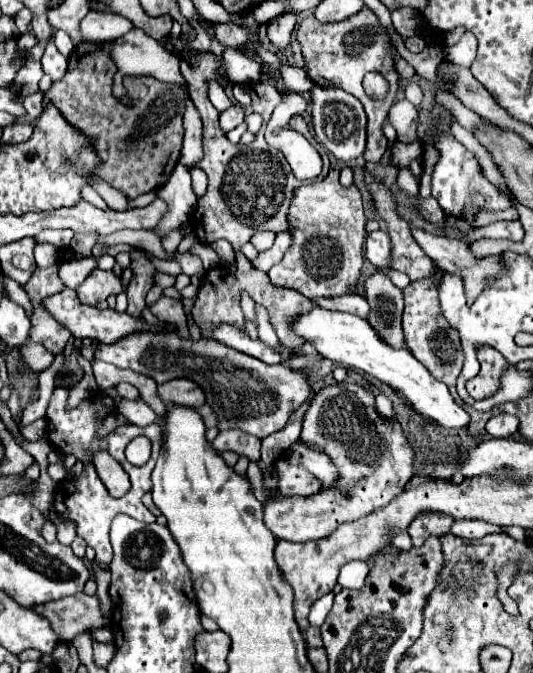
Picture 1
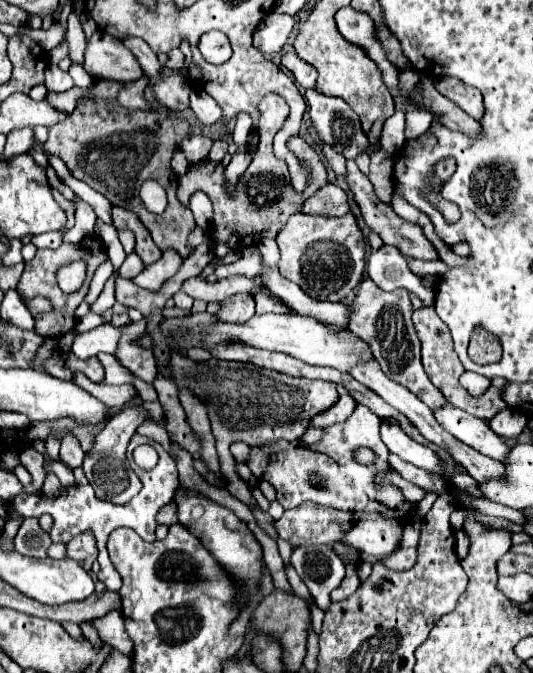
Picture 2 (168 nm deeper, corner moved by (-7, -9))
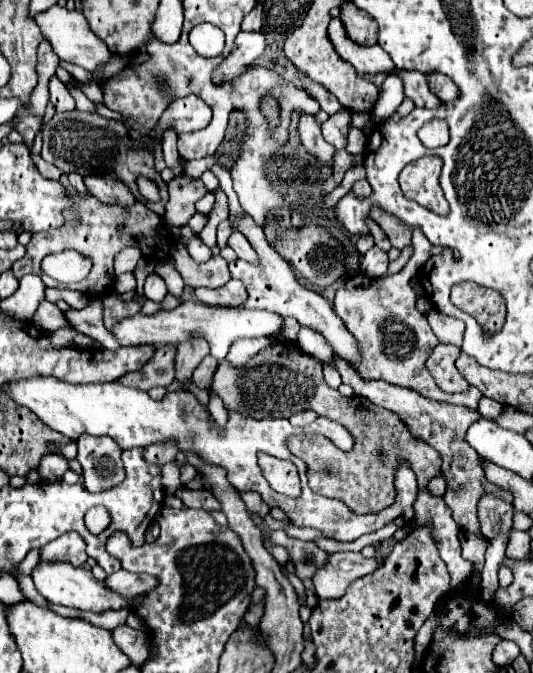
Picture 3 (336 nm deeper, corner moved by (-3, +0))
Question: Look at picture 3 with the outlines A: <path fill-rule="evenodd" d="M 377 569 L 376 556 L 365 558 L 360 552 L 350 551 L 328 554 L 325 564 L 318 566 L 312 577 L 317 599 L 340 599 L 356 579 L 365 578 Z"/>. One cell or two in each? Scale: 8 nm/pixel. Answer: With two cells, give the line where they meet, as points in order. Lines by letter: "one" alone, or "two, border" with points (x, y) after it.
A: one

